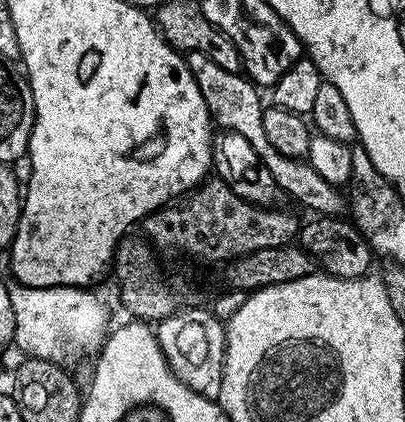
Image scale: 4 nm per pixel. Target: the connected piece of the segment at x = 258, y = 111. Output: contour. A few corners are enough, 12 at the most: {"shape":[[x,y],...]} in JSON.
{"shape":[[203,52],[185,59],[212,121],[242,134],[280,193],[339,216],[344,193],[306,159],[273,150],[246,75]]}

